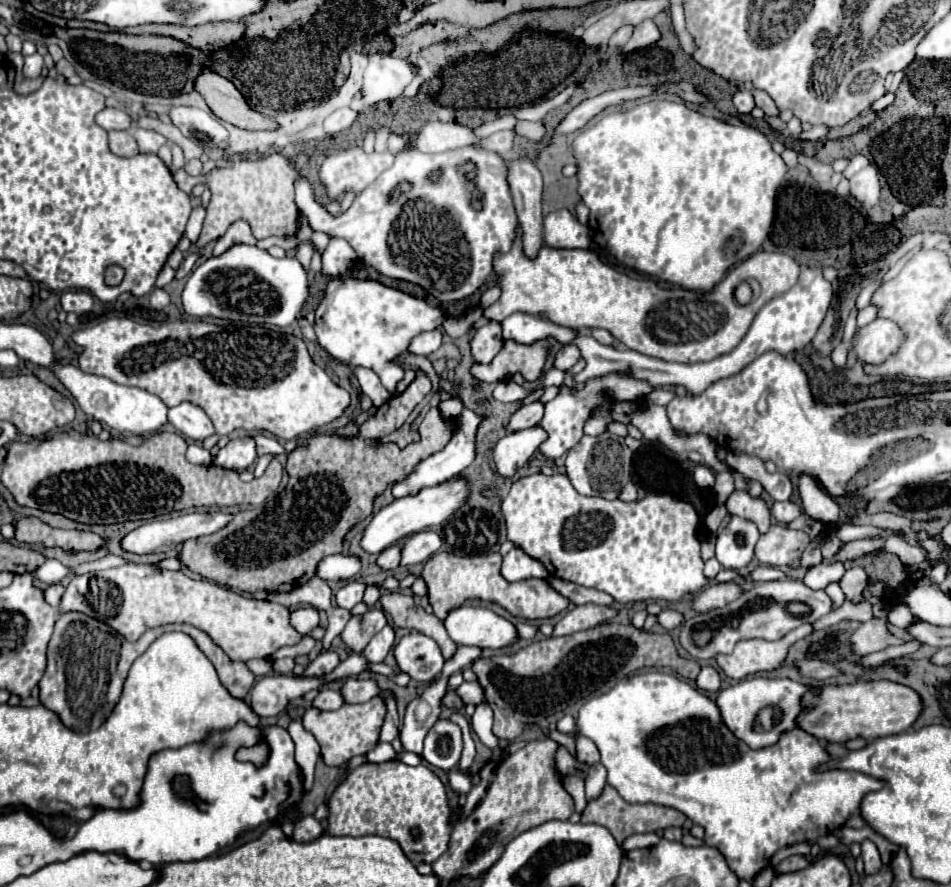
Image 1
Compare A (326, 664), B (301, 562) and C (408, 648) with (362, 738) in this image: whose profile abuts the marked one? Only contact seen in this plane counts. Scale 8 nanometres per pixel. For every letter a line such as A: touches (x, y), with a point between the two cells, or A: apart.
A: apart
B: apart
C: apart

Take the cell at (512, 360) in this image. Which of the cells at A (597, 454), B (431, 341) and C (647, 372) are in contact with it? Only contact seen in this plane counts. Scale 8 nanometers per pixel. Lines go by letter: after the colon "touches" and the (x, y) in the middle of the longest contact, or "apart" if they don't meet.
A: apart
B: apart
C: touches (525, 344)

